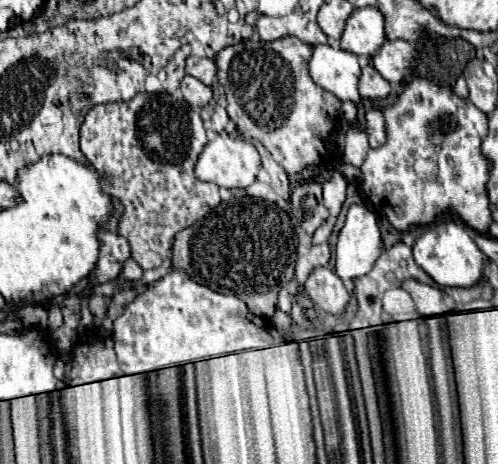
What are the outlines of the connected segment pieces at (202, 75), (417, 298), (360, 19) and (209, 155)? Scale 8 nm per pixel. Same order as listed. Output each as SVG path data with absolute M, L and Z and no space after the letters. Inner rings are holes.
M188 56L186 58L186 74L202 80L202 84L212 84L216 80L216 64L208 58L196 58Z
M412 278L402 282L402 290L406 290L412 296L418 314L424 318L448 314L456 306L454 300L446 292L442 292L440 288L432 288L428 284L422 284L422 282L412 280Z
M356 8L346 20L346 28L342 34L342 50L348 50L356 56L372 58L380 46L384 44L384 16L378 8Z
M218 134L214 140L210 140L202 154L198 156L198 164L194 166L194 172L204 182L214 182L224 188L248 188L256 180L256 172L260 166L260 156L256 148L242 140L242 138L230 138L228 134Z

